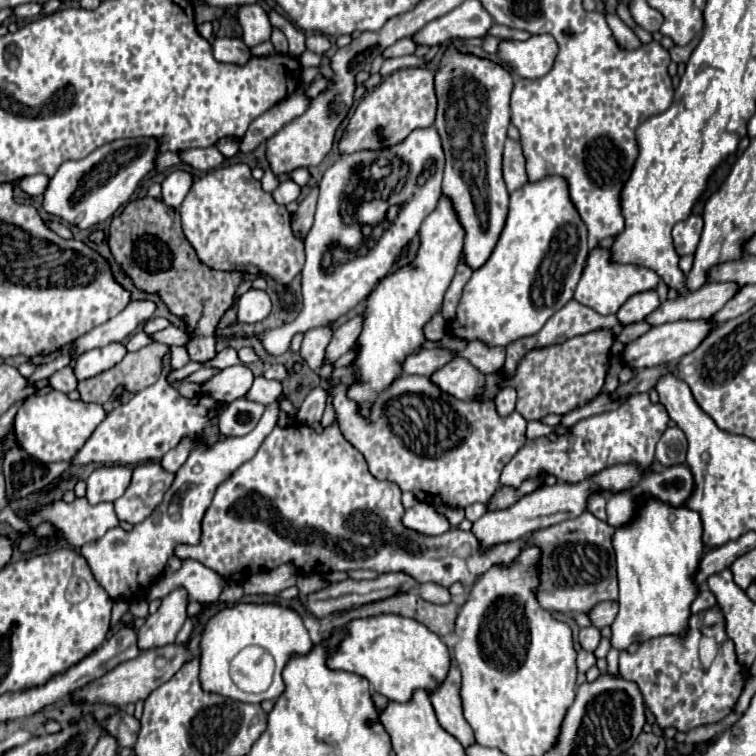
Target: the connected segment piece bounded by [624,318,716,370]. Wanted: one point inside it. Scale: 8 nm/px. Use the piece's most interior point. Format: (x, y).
(668, 342)

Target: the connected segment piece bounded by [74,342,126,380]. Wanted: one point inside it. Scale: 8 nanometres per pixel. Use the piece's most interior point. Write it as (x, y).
(96, 361)

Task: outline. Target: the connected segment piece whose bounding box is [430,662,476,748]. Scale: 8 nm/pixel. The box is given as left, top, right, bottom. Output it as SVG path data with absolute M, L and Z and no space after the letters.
M452 662L452 670L450 670L444 686L440 686L440 690L436 690L436 694L430 696L430 700L432 700L432 706L436 710L440 726L446 732L450 732L464 748L468 748L476 740L474 740L474 732L472 732L470 724L462 716L460 682L462 682L460 668Z

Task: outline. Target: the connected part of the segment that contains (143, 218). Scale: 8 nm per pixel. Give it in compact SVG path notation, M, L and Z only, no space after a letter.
M146 196L142 200L132 200L130 204L126 204L126 208L118 216L114 216L112 226L110 226L108 246L110 246L112 254L116 256L118 264L126 270L126 274L134 280L134 284L140 290L158 292L172 314L186 318L186 330L192 334L192 338L186 346L190 352L190 358L194 362L202 362L202 364L210 362L216 356L216 344L212 342L212 334L216 332L216 324L222 318L222 314L230 308L234 292L242 280L242 274L240 272L232 272L232 274L220 272L220 270L212 270L206 264L202 264L200 258L196 256L192 244L182 234L178 210L172 210L162 200L156 200L150 196Z

